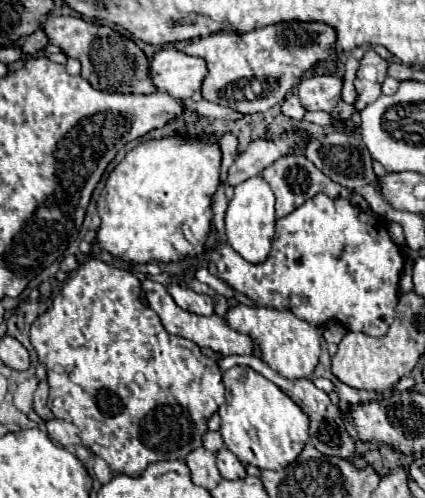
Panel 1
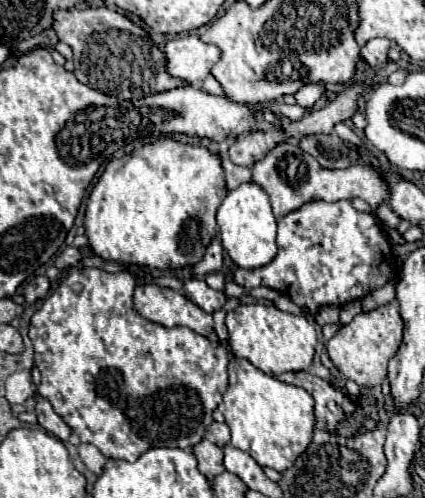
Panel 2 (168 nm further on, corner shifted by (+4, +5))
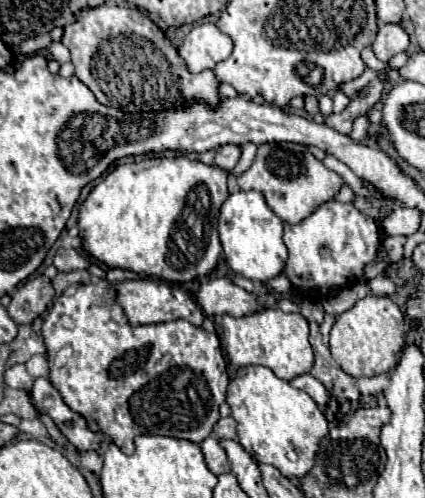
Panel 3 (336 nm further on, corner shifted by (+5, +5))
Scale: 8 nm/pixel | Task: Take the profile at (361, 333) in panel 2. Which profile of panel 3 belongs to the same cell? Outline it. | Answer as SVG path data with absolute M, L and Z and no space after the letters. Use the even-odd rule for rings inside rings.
M366 296L350 310L338 316L330 332L330 354L338 366L354 378L386 374L398 362L398 350L404 346L404 314L388 296Z

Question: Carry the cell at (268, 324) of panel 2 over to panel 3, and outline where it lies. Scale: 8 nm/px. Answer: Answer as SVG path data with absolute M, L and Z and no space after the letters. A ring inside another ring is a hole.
M278 308L256 310L242 318L234 318L226 314L222 318L222 336L224 336L224 348L228 360L236 368L260 364L270 368L278 378L290 380L298 374L310 372L314 364L314 352L308 342L310 328L302 314L286 314Z

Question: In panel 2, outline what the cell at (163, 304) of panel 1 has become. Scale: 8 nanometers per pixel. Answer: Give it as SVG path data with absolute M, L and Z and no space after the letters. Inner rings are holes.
M141 284L135 288L133 294L135 310L155 324L173 328L173 326L187 326L197 334L207 336L213 332L213 318L211 314L203 312L183 294L161 288L155 284Z

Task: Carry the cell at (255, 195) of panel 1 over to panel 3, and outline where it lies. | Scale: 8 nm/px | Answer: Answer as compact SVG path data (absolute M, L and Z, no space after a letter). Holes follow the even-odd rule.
M238 190L230 194L222 204L218 216L218 232L228 266L236 274L242 274L244 278L250 278L254 282L276 278L282 272L284 262L288 258L288 250L282 242L282 226L284 222L268 208L260 192Z

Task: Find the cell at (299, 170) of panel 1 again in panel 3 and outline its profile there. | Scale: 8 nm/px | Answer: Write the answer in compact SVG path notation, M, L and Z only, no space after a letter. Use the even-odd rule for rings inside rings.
M270 142L266 146L258 146L256 158L252 166L238 178L238 186L240 190L262 192L266 204L278 218L288 224L298 224L300 220L310 216L320 204L332 200L344 186L344 178L326 168L320 160L316 160L302 144Z

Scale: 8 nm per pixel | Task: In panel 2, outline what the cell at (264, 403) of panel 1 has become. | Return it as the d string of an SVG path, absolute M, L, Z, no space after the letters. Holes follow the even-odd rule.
M233 358L229 362L229 388L223 394L221 408L231 428L231 444L251 454L259 466L277 472L291 468L313 438L313 396L299 386L285 384L261 372L245 358Z

